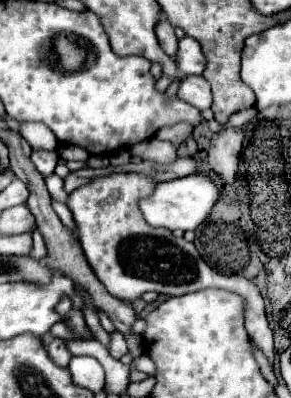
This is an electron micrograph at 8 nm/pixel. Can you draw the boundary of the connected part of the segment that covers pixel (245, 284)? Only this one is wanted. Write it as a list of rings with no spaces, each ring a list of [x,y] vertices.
[[[114,173],[108,177],[98,177],[92,183],[78,187],[70,193],[68,209],[74,215],[82,251],[98,281],[108,289],[112,297],[118,297],[122,301],[134,301],[146,291],[156,291],[168,297],[186,295],[208,287],[236,293],[244,299],[244,325],[250,339],[272,363],[272,331],[266,321],[264,299],[260,297],[256,285],[246,277],[222,275],[214,271],[198,255],[194,243],[176,239],[168,229],[154,229],[146,225],[138,209],[138,197],[150,195],[150,189],[154,189],[154,181],[146,175]]]

